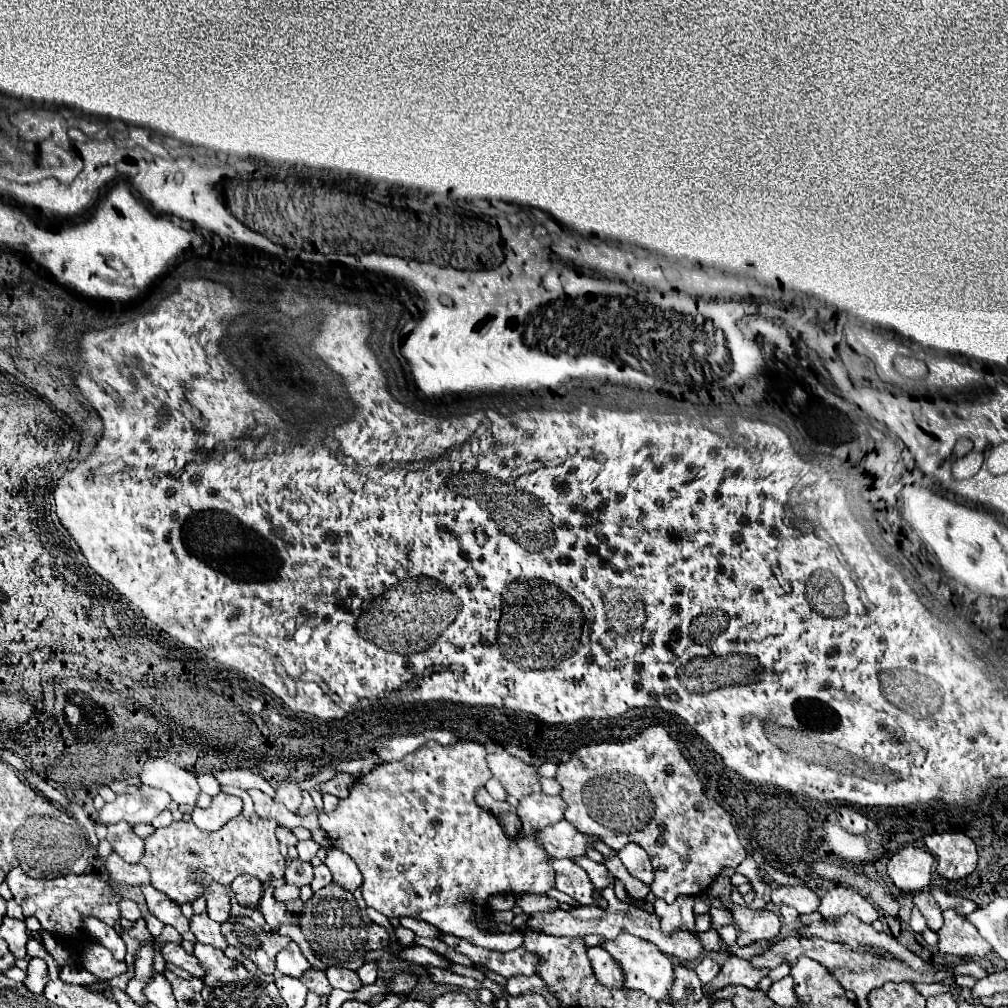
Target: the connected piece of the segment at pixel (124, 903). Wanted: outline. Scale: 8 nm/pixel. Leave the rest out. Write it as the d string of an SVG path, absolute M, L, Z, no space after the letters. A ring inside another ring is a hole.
M122 899L119 903L122 918L128 919L130 921L135 921L141 917L141 910L139 909L137 903L130 899Z

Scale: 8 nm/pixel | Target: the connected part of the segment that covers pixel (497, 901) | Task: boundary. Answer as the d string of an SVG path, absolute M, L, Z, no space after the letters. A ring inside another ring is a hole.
M493 895L489 899L489 909L491 911L505 911L505 909L513 909L515 905L515 895Z

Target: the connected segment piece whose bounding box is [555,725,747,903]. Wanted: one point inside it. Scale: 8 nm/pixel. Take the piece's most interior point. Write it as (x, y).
(645, 791)

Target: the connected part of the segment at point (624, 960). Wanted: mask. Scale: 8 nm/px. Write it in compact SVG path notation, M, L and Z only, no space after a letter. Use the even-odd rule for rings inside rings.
M621 931L619 935L617 935L617 939L609 939L609 941L603 941L603 945L601 945L619 965L621 965L621 969L623 969L623 987L627 987L627 989L639 989L639 991L645 991L649 997L653 997L653 999L657 999L657 1001L661 1001L661 999L667 999L669 1003L671 1003L671 999L669 999L669 987L673 985L673 963L671 963L671 959L667 957L667 955L663 955L661 951L657 951L657 947L653 947L653 943L649 943L649 941L645 941L645 939L637 939L635 935L631 935L629 931Z

